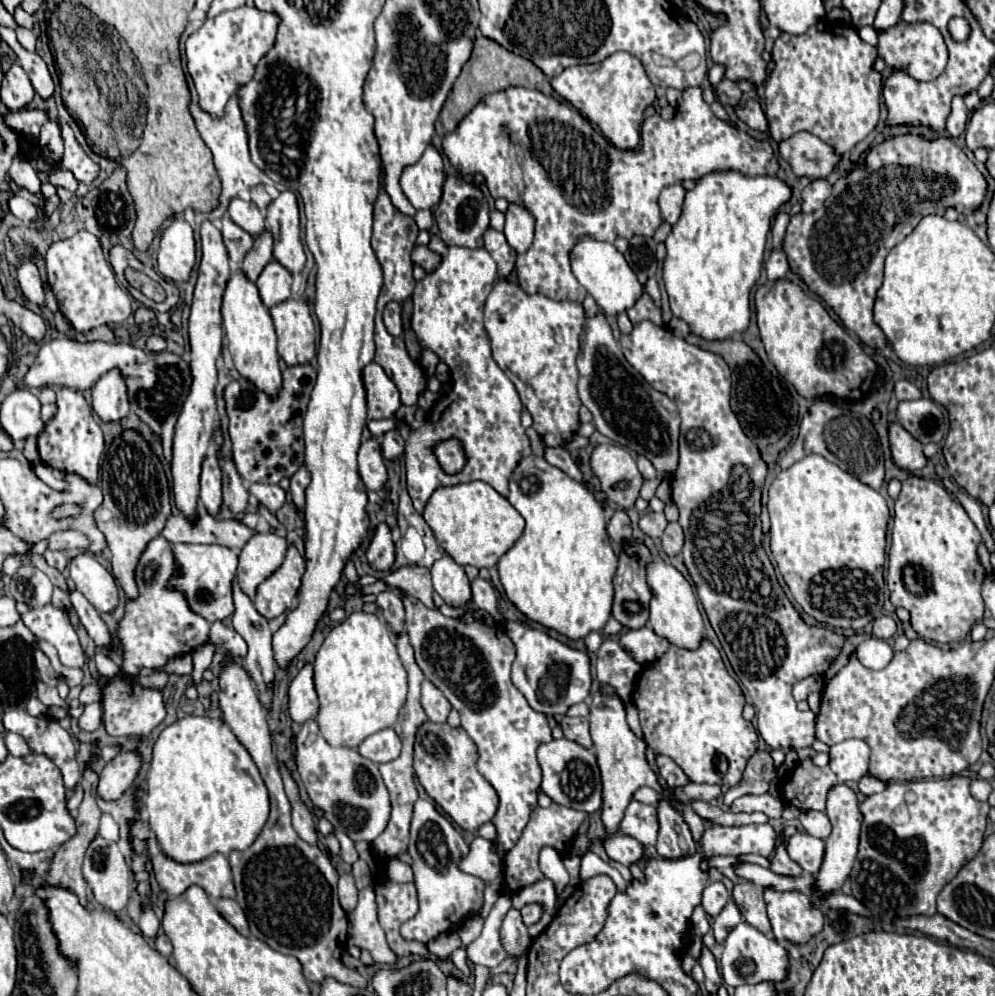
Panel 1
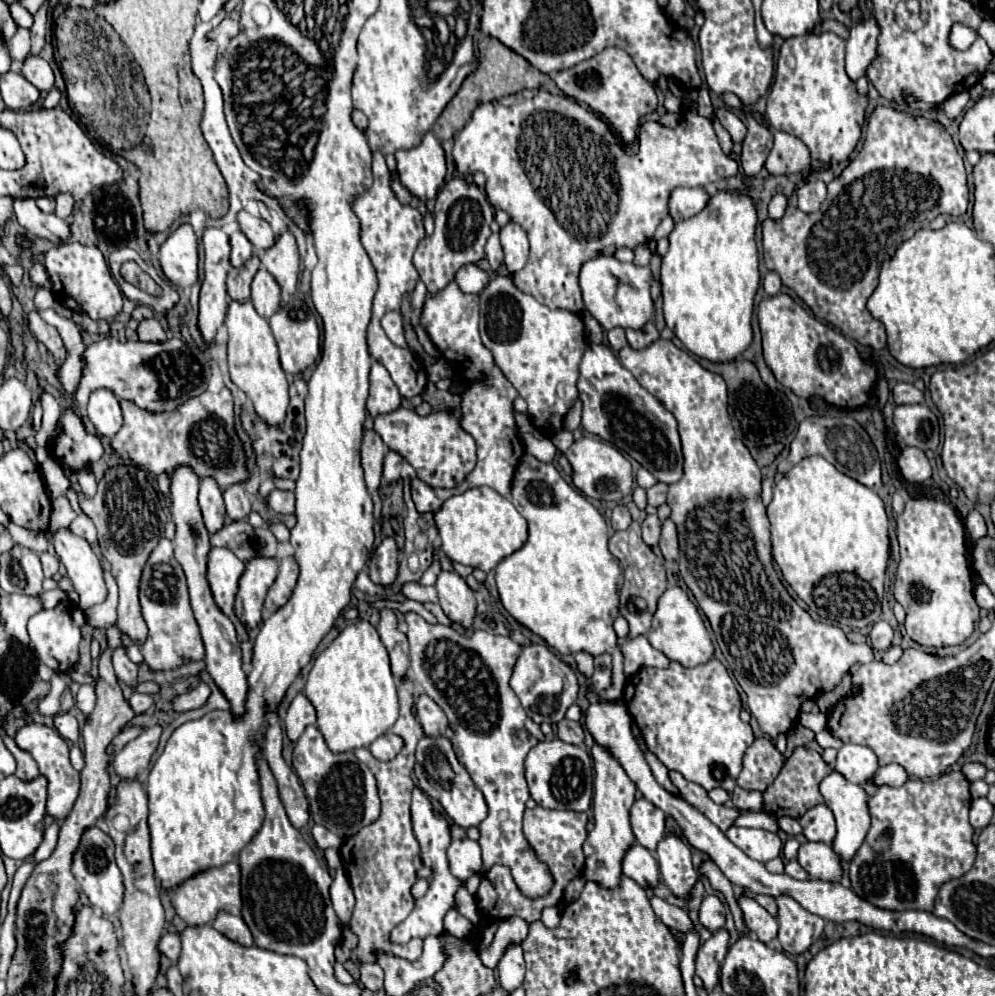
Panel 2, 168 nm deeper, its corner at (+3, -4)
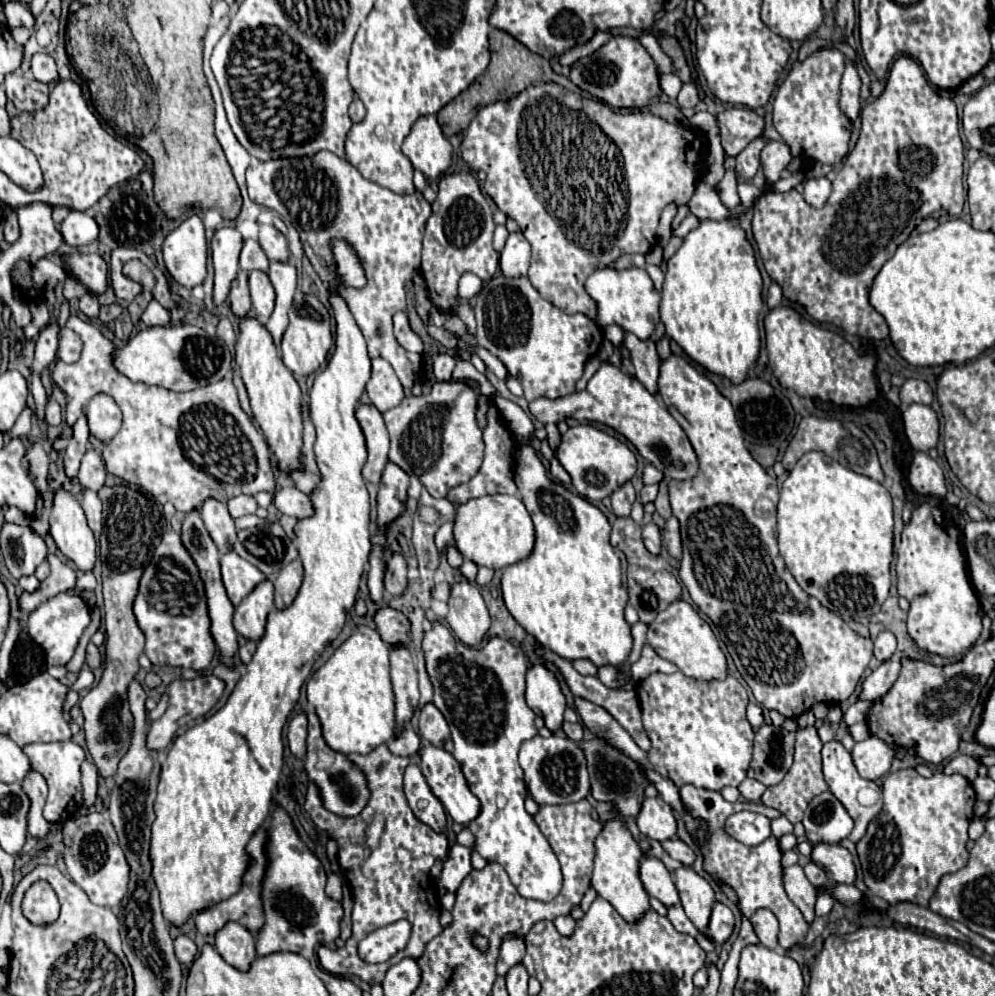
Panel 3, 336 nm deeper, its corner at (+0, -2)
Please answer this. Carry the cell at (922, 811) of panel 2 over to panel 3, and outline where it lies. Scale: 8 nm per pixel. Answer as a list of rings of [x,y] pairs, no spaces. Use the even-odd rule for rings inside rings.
[[[941,766],[933,770],[931,778],[919,776],[915,768],[891,772],[883,782],[883,810],[869,824],[867,834],[857,842],[859,862],[869,890],[885,902],[909,900],[919,906],[927,906],[941,876],[961,870],[969,860],[967,826],[973,816],[973,806],[975,790],[971,782],[959,774],[943,774]]]

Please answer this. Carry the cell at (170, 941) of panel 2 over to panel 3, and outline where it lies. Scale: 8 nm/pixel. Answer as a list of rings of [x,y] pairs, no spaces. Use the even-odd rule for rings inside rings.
[[[179,936],[175,940],[175,954],[177,954],[177,960],[183,962],[183,964],[191,964],[195,960],[195,956],[199,954],[199,948],[195,946],[195,942],[187,936]]]

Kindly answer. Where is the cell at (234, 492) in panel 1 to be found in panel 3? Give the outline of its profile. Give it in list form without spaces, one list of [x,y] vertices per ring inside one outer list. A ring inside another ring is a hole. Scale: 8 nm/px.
[[[237,496],[237,498],[231,498],[227,502],[227,508],[229,508],[229,514],[233,518],[239,518],[239,516],[247,516],[247,514],[255,514],[257,510],[257,502],[253,496]]]

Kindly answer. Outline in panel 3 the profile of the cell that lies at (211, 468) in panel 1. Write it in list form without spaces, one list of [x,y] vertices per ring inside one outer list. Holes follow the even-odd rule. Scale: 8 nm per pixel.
[[[207,498],[201,506],[201,520],[205,522],[211,540],[219,548],[219,554],[229,552],[237,540],[237,530],[227,506],[215,498]]]

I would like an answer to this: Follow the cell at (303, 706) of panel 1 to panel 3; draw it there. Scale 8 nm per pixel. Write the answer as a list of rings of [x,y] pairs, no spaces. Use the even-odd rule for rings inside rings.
[[[301,712],[301,714],[297,714],[297,716],[289,722],[289,728],[287,728],[289,750],[291,750],[293,756],[303,758],[303,756],[307,754],[305,738],[307,738],[307,716]]]

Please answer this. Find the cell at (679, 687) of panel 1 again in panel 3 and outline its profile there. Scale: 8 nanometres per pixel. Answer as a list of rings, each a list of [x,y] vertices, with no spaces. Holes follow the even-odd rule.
[[[651,674],[647,680],[637,684],[637,696],[643,712],[643,726],[651,740],[651,748],[647,752],[649,764],[653,770],[671,780],[677,788],[683,784],[693,784],[697,788],[721,790],[725,786],[739,786],[749,770],[751,752],[753,752],[753,728],[745,718],[747,708],[747,690],[733,676],[721,682],[701,682],[675,674]]]

